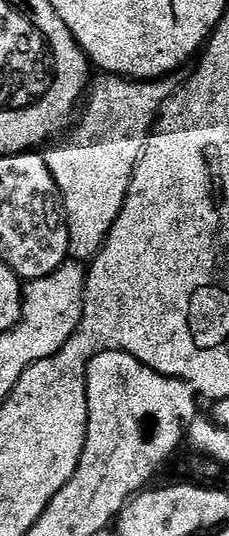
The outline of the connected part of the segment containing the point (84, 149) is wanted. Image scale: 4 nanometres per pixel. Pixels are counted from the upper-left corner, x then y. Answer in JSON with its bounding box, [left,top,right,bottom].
[44,73,176,260]

